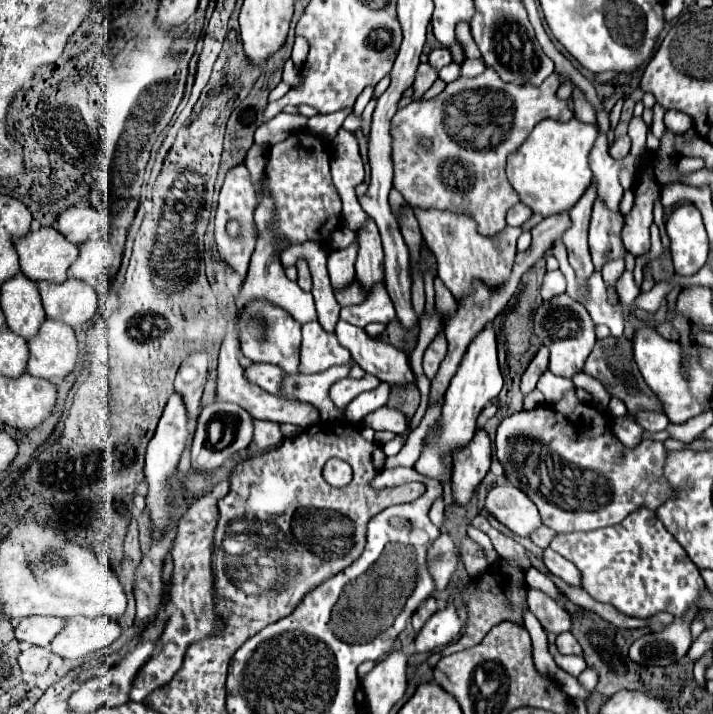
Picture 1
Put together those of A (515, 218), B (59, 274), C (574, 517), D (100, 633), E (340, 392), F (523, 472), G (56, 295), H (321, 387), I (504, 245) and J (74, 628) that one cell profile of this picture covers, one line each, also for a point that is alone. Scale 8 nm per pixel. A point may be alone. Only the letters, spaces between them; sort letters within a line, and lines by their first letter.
A
B
C F
D J
E
G
H
I

